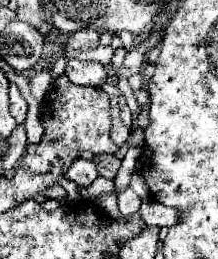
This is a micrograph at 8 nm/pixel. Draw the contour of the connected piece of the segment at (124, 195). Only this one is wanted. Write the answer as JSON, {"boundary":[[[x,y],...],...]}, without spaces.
{"boundary":[[[127,187],[125,191],[119,193],[119,211],[123,217],[131,217],[133,213],[137,213],[141,207],[141,199],[135,195],[135,191],[131,187]]]}

